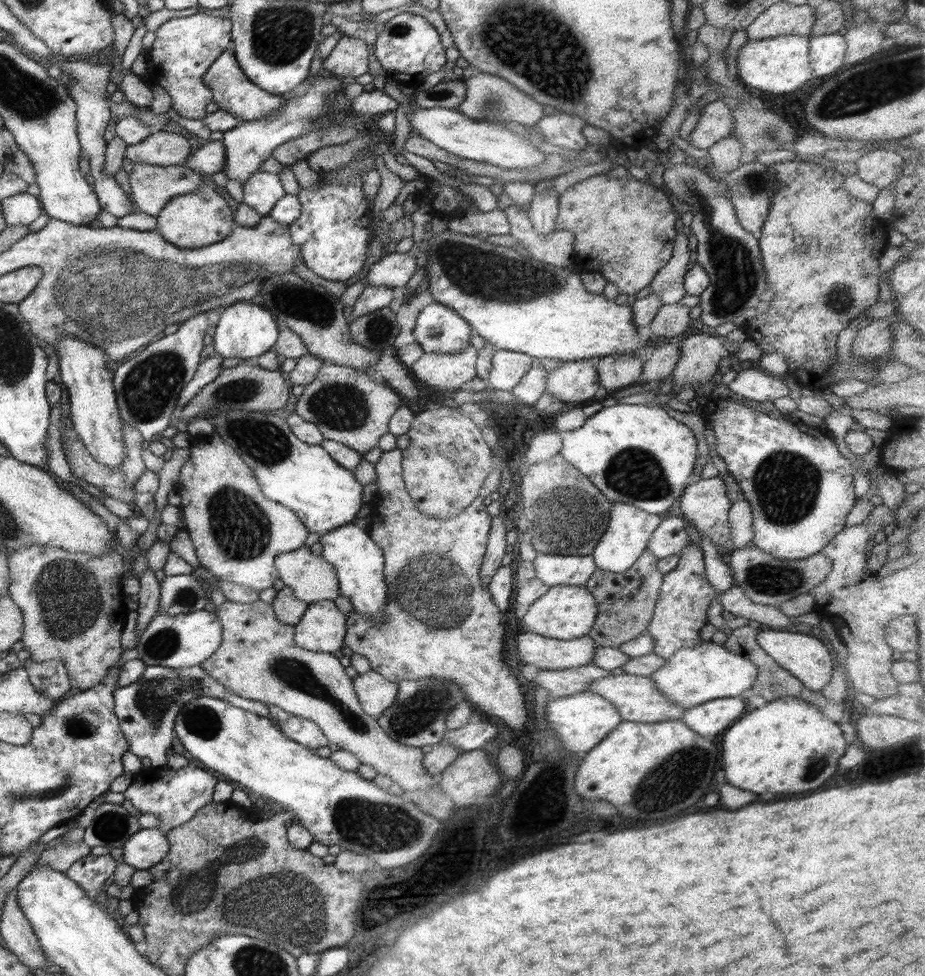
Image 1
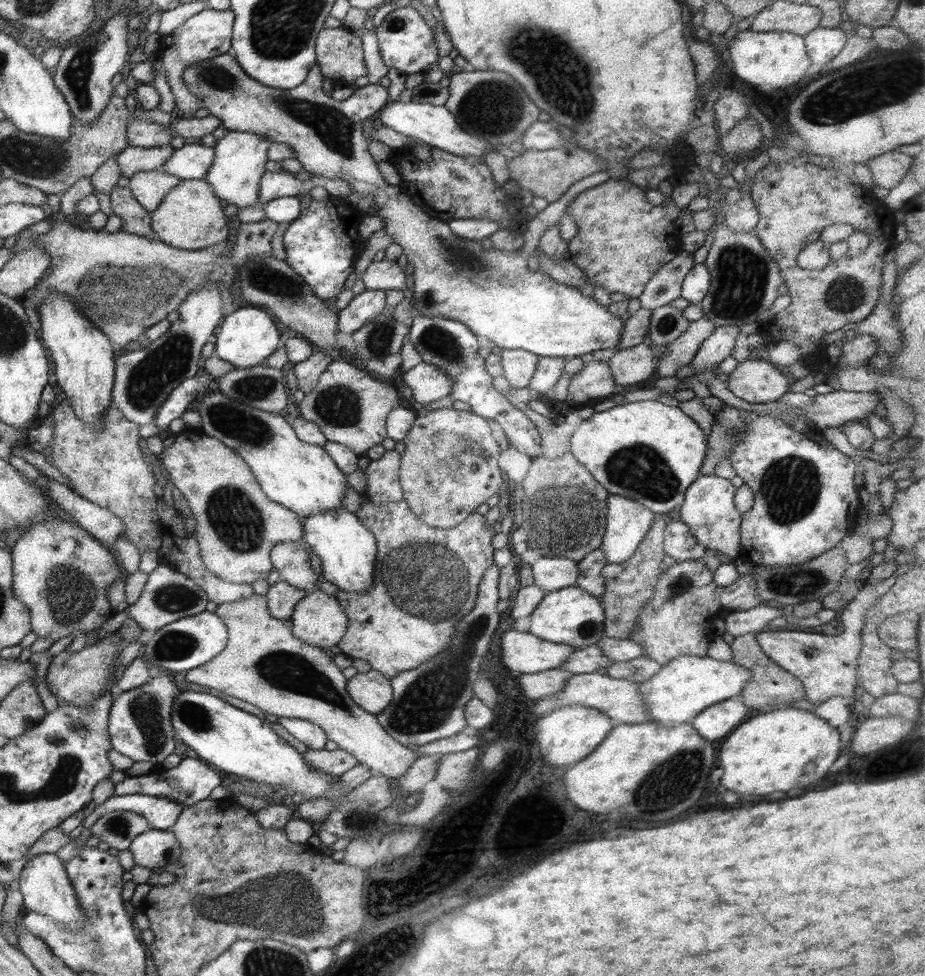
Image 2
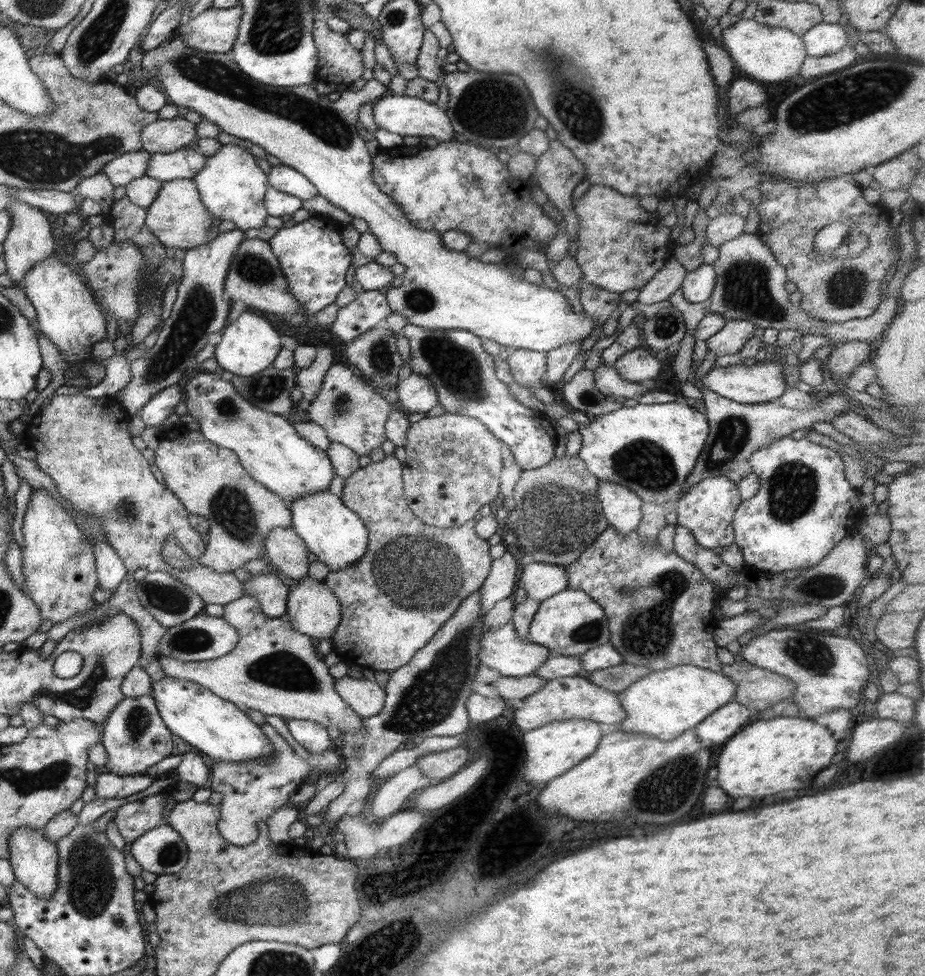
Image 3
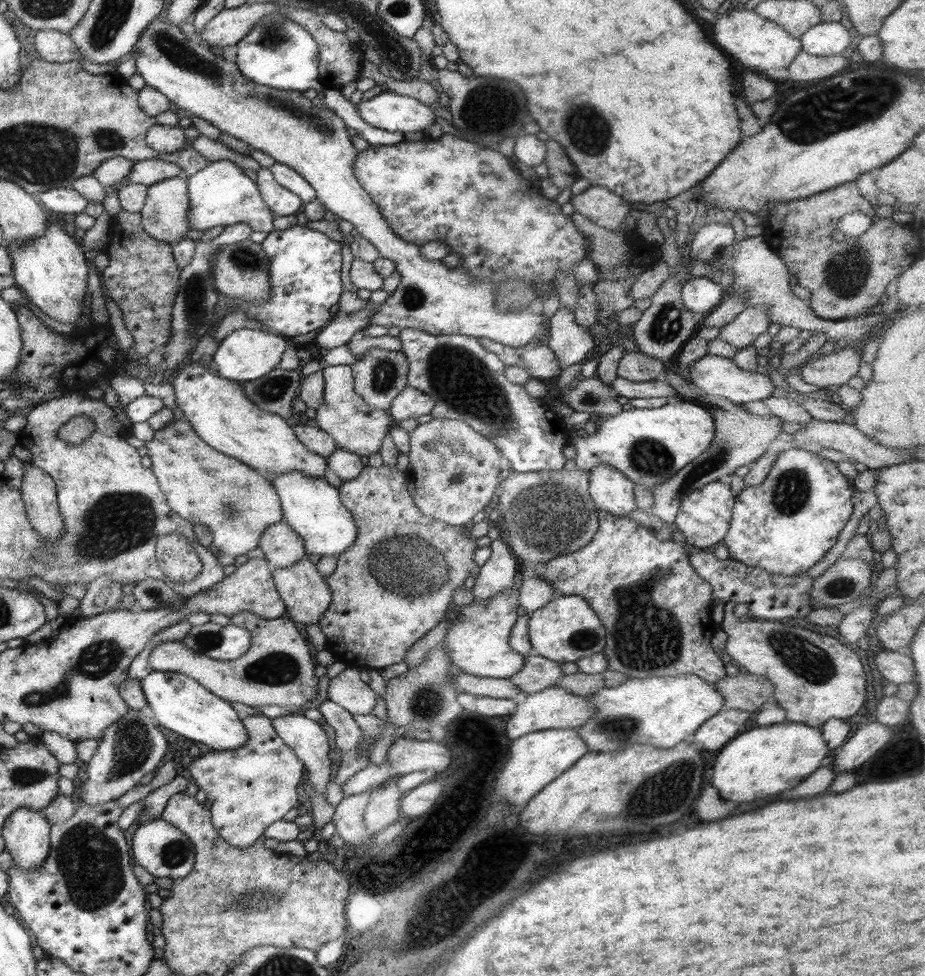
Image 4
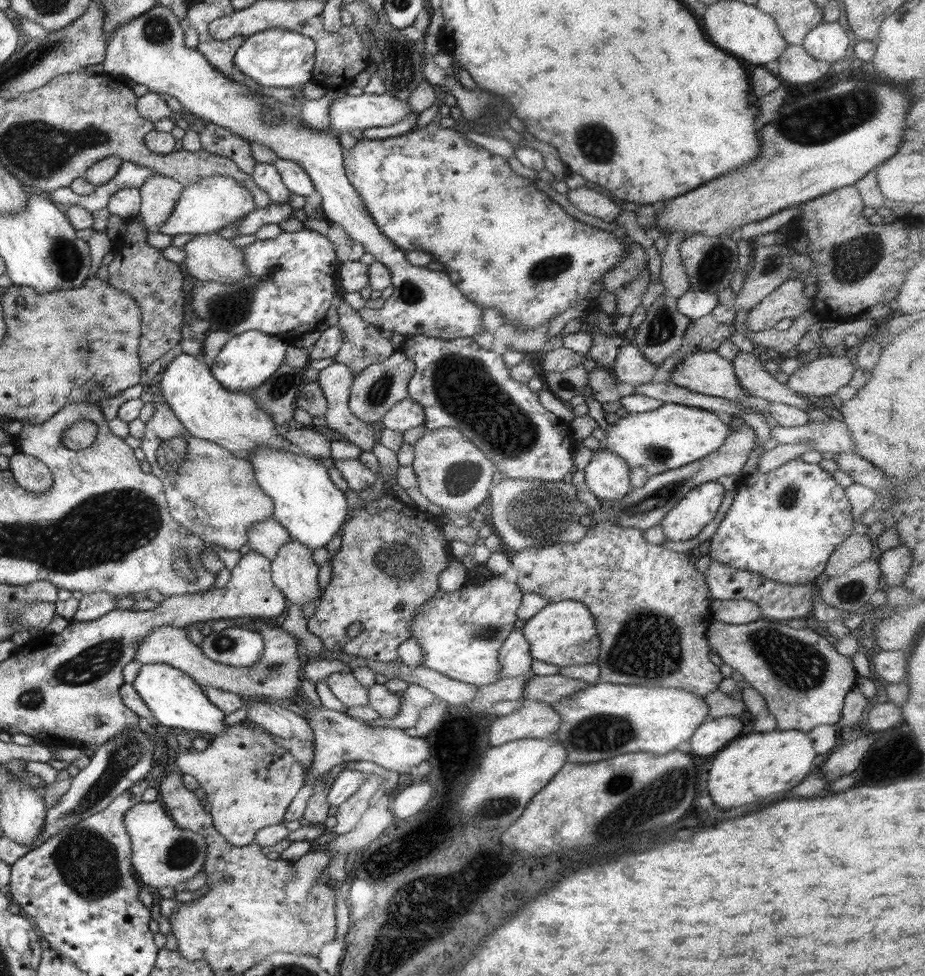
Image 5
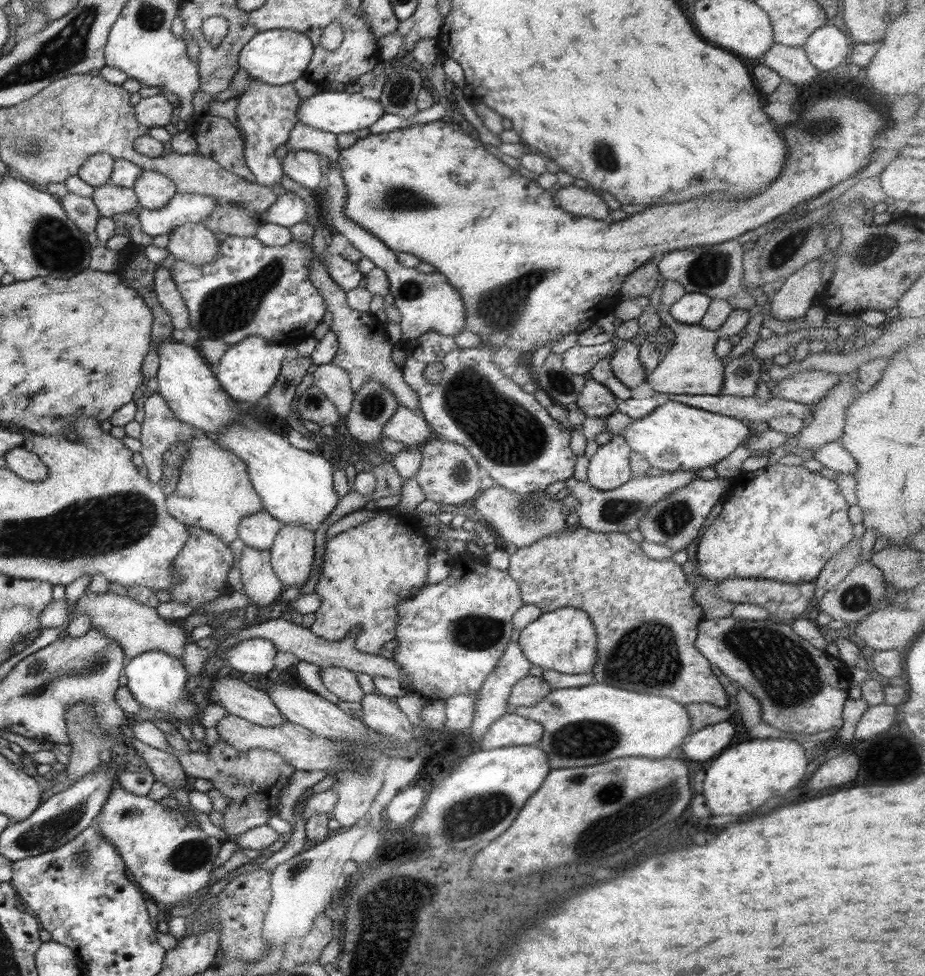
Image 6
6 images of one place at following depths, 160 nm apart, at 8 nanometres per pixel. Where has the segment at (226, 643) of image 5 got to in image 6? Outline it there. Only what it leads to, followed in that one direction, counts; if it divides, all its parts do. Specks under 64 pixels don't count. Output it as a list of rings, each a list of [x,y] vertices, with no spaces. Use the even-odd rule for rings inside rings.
[[[248,638],[230,646],[224,659],[237,672],[261,675],[273,670],[275,652],[276,648],[268,640]]]

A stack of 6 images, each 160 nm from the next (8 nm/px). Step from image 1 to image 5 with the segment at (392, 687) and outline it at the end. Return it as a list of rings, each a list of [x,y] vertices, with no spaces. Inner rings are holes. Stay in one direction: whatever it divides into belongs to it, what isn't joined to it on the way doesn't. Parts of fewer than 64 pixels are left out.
[[[334,672],[325,680],[328,690],[331,690],[333,696],[348,706],[365,706],[368,704],[367,689],[359,685],[351,672]]]

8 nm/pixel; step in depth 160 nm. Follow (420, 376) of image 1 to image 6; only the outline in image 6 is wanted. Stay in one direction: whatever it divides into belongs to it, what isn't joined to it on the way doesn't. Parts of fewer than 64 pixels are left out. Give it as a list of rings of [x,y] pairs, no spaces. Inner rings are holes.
[[[398,406],[387,424],[383,426],[382,437],[397,441],[405,447],[415,444],[421,447],[434,436],[430,426],[420,413]]]

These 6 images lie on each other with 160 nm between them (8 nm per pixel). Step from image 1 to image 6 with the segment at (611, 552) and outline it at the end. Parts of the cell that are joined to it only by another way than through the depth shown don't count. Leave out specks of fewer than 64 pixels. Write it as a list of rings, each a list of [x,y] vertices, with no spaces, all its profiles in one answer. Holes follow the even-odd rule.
[[[621,434],[610,435],[610,440],[597,448],[588,460],[586,481],[597,490],[611,490],[627,482],[631,476],[629,456],[632,454]]]

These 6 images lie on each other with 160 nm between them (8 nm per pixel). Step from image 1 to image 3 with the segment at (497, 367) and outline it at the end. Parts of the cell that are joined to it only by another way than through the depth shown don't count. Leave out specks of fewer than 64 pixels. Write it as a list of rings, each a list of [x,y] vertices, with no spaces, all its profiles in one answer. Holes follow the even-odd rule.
[[[515,349],[505,358],[511,378],[517,385],[531,390],[545,379],[546,353]]]

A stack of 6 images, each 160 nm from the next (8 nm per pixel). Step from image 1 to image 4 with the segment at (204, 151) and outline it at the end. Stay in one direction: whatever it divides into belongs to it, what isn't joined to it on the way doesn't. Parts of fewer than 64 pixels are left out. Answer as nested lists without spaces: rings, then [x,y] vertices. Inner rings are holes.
[[[158,158],[137,161],[131,165],[129,174],[125,176],[123,180],[112,184],[111,188],[104,190],[104,196],[107,196],[109,191],[119,190],[129,183],[149,186],[150,184],[155,184],[163,179],[181,176],[181,174],[180,168],[177,168],[174,164],[165,162],[164,160],[159,160]]]

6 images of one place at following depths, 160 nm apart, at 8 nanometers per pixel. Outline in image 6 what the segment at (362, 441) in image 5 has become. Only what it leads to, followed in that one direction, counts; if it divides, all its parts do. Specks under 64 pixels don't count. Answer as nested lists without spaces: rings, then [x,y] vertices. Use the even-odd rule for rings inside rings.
[[[331,363],[321,364],[313,372],[313,385],[330,400],[343,418],[351,408],[354,397],[347,372]]]

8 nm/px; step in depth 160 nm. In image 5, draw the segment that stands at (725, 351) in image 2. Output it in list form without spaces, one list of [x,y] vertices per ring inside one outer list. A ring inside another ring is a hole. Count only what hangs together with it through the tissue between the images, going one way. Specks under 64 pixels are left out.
[[[792,277],[770,292],[746,316],[746,331],[769,330],[783,318],[793,320],[811,307],[803,294],[803,278]]]

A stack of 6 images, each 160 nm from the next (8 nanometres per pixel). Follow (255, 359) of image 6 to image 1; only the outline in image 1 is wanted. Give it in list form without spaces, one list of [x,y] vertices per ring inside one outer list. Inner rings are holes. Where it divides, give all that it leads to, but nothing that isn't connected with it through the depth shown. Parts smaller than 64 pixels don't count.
[[[237,301],[224,308],[213,335],[213,347],[222,358],[242,358],[244,362],[270,351],[279,335],[277,324],[257,301]]]

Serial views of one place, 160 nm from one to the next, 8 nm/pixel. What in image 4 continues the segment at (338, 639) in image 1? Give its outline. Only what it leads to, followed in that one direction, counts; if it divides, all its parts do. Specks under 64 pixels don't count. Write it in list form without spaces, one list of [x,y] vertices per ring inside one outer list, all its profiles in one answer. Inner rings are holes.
[[[307,555],[299,557],[299,560],[296,560],[291,566],[273,568],[272,580],[275,591],[283,601],[286,610],[285,616],[301,629],[309,624],[315,624],[321,619],[321,613],[330,603],[331,595],[324,577],[317,572],[316,566],[307,559]]]

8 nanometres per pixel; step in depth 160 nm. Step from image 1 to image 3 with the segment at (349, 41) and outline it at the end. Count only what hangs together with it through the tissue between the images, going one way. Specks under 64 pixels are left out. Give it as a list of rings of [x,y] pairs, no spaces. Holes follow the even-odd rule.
[[[321,19],[312,20],[311,34],[316,46],[316,55],[318,56],[316,81],[349,86],[362,75],[364,69],[361,64],[361,55],[359,50],[353,49],[349,45],[347,39],[345,39],[346,34],[331,31],[325,24],[325,20]]]

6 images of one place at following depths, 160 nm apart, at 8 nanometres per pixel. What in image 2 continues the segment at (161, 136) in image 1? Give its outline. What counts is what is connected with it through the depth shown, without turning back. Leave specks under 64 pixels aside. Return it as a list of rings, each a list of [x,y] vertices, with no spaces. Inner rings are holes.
[[[169,144],[153,148],[127,146],[116,156],[120,175],[131,178],[137,172],[160,169],[164,160],[171,156],[173,149]]]

